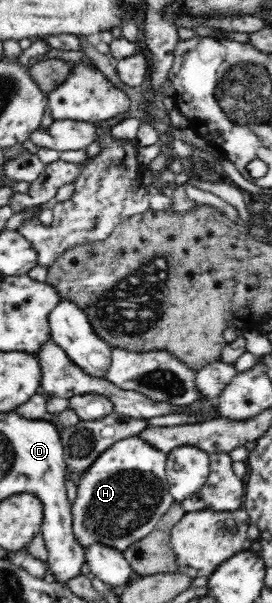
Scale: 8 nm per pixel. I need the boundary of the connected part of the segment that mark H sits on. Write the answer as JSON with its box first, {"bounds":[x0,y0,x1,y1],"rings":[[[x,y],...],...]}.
{"bounds":[71,436,176,553],"rings":[[[136,436],[114,442],[111,448],[99,454],[94,464],[77,478],[79,479],[77,495],[74,503],[71,504],[73,533],[83,550],[86,551],[91,543],[101,543],[123,553],[128,546],[141,541],[158,525],[163,514],[169,510],[173,502],[176,502],[169,490],[166,462],[166,452],[157,450],[153,445]]]}

